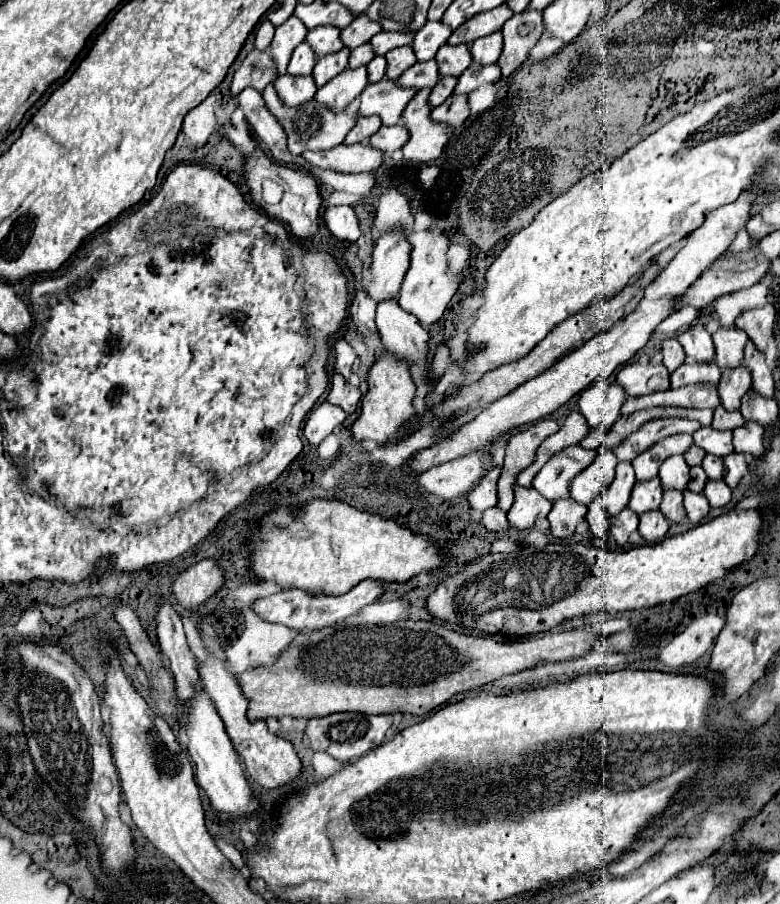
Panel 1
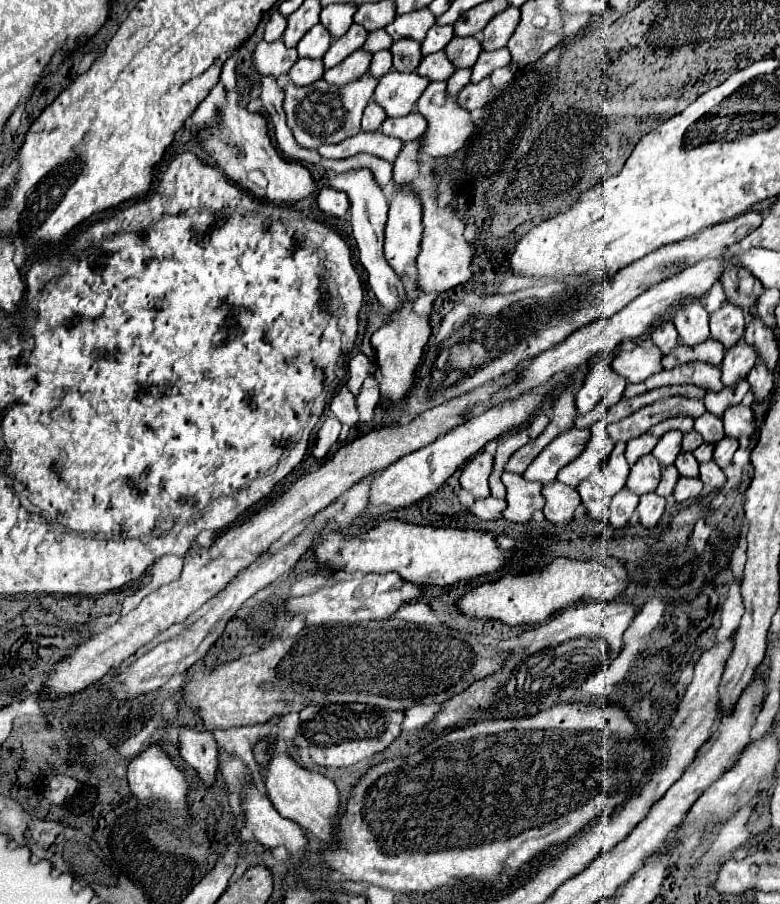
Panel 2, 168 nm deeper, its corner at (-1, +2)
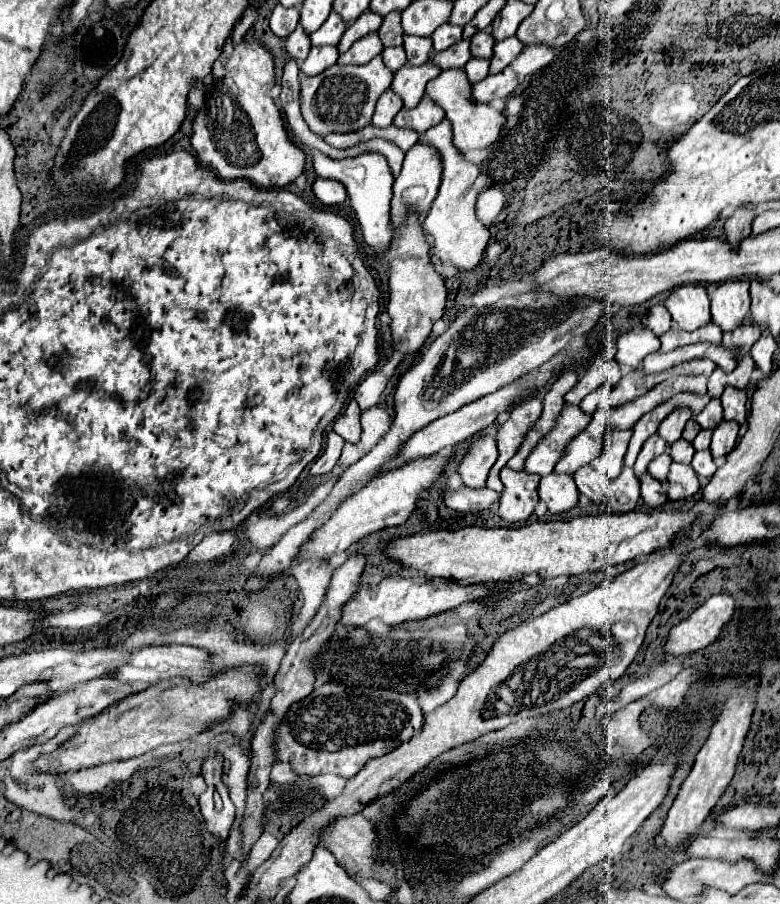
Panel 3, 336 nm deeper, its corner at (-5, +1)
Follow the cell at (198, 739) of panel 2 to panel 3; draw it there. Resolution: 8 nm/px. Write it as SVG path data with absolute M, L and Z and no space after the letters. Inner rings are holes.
M222 756L210 758L202 766L202 774L206 778L206 790L200 794L202 816L206 820L206 828L220 842L226 842L234 824L234 804L228 796L228 786L222 782Z

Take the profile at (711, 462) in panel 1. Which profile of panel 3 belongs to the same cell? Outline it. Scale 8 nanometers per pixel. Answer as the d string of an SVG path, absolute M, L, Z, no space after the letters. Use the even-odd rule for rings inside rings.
M700 430L698 436L692 440L694 450L708 450L710 448L710 436L712 436L712 430Z

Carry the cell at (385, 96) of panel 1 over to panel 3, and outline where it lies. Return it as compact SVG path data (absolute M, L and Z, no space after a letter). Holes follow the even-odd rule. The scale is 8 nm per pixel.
M432 58L426 60L426 64L420 66L412 66L412 64L404 64L392 80L392 90L398 92L404 100L404 108L414 108L420 98L424 96L426 84L436 78L442 72L442 68L438 68Z

